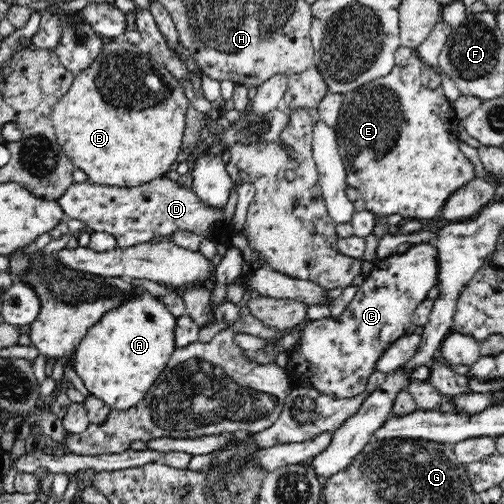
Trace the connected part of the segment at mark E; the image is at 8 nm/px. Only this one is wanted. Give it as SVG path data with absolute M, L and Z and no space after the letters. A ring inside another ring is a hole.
M418 56L408 58L407 62L402 66L394 66L388 75L376 78L372 82L368 82L352 92L343 95L342 109L340 110L339 122L334 127L337 132L337 140L339 152L346 168L346 180L349 186L356 188L359 192L359 198L365 202L365 208L374 215L382 215L389 217L393 214L399 214L403 220L415 219L433 219L440 214L440 208L444 206L446 198L452 191L458 190L468 181L474 178L474 166L470 160L462 154L459 148L460 140L463 137L461 130L461 122L457 120L453 104L444 95L441 84L441 74L435 72L432 66L422 62Z

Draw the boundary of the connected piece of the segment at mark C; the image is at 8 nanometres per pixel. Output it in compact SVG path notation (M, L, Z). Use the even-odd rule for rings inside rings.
M414 242L408 250L390 255L374 263L373 269L366 278L357 281L356 292L351 302L345 307L339 319L324 317L308 320L299 328L301 339L290 352L290 363L286 372L290 372L297 382L306 388L315 388L334 398L351 399L366 390L368 377L375 371L380 354L386 350L396 338L414 330L413 314L416 307L426 298L428 290L436 286L436 247L429 242Z

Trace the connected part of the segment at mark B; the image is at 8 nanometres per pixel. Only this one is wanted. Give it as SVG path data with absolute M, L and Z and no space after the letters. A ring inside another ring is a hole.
M123 38L105 41L94 62L75 76L68 93L53 107L50 116L59 147L70 156L73 166L78 166L94 184L132 187L164 177L182 158L180 147L189 102L178 81L160 60L141 52L130 41Z

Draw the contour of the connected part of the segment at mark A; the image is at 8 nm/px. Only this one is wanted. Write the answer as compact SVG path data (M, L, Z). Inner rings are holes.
M132 284L132 298L126 298L120 306L108 310L96 324L90 326L84 338L75 350L75 363L73 369L80 376L89 394L93 394L103 400L111 409L126 410L133 407L144 394L150 390L150 386L166 369L167 363L175 350L175 328L177 318L168 310L168 307L147 290Z

